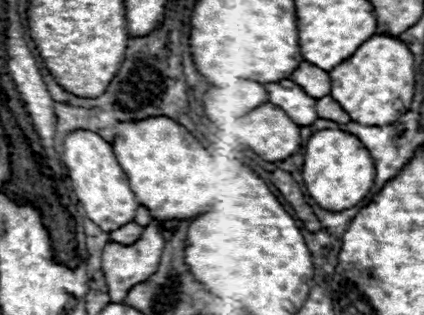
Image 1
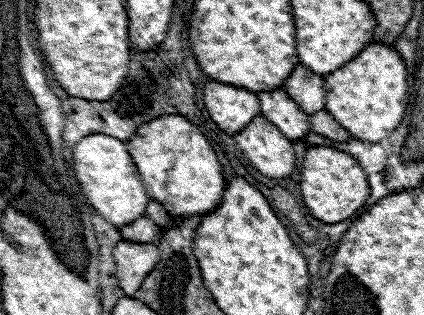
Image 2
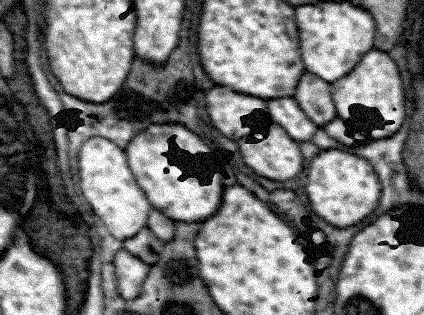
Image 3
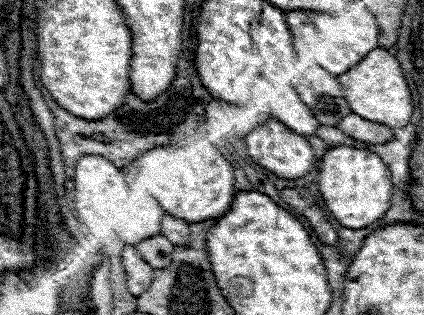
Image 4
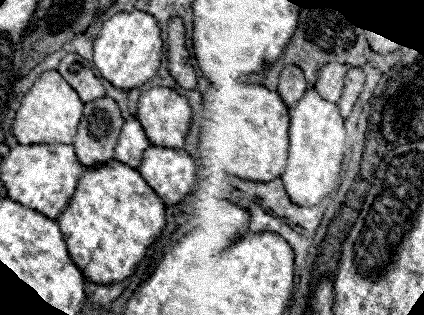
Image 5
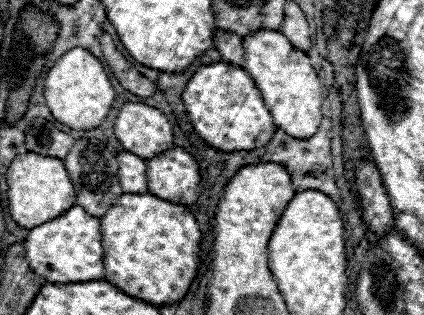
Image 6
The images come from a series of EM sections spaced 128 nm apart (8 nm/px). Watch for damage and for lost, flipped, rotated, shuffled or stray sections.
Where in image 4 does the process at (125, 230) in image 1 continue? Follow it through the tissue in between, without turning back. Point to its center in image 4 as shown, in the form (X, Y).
(156, 249)

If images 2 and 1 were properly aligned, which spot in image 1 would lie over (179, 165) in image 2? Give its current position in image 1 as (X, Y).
(173, 179)

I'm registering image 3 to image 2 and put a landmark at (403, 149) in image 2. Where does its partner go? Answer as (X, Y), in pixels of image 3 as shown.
(409, 145)

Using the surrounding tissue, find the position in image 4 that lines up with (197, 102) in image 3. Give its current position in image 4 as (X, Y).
(193, 113)

